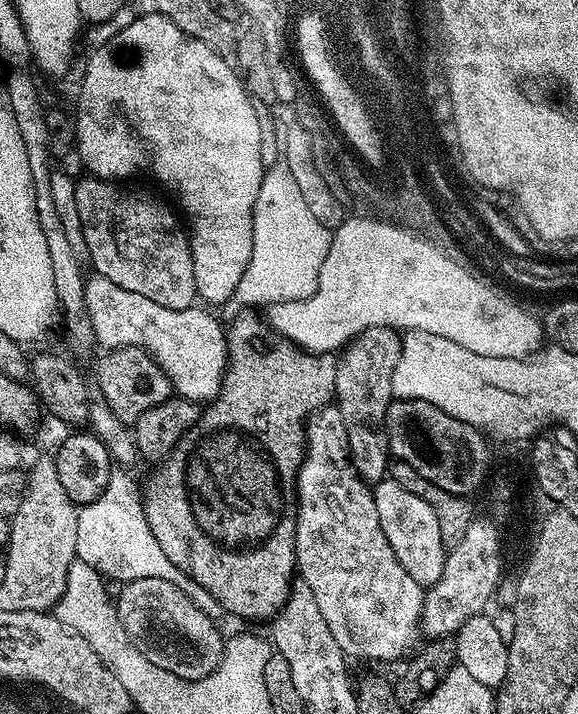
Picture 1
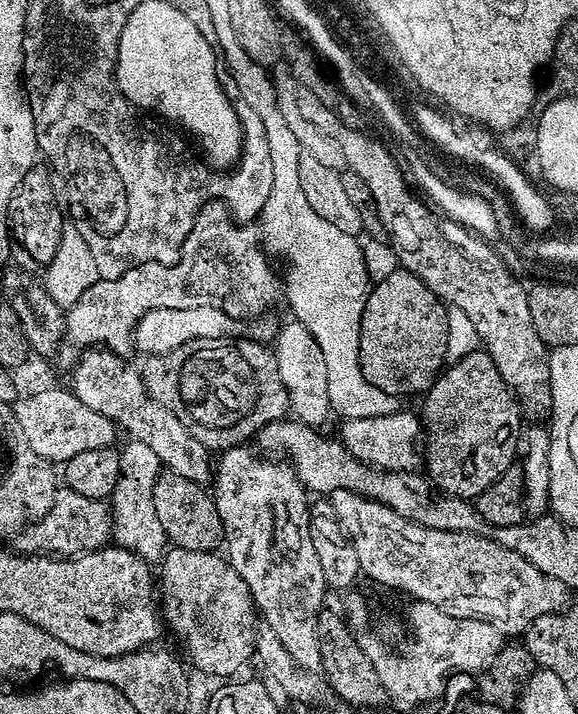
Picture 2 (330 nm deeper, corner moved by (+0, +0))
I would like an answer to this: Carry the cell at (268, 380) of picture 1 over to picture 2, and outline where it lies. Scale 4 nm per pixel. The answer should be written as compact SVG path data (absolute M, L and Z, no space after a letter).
M397 269L384 280L375 283L365 300L359 330L359 368L371 385L401 397L402 394L422 394L433 384L445 365L448 352L449 324L447 305L412 272Z

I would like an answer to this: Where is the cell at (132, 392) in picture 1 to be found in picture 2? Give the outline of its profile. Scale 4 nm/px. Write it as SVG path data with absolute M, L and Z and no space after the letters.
M236 336L198 338L179 344L169 352L149 355L142 367L144 386L150 398L173 412L184 423L188 433L198 438L198 442L202 442L209 450L243 445L271 420L283 420L290 412L286 386L282 386L282 374L278 374L275 351L267 343L255 338L240 339Z

